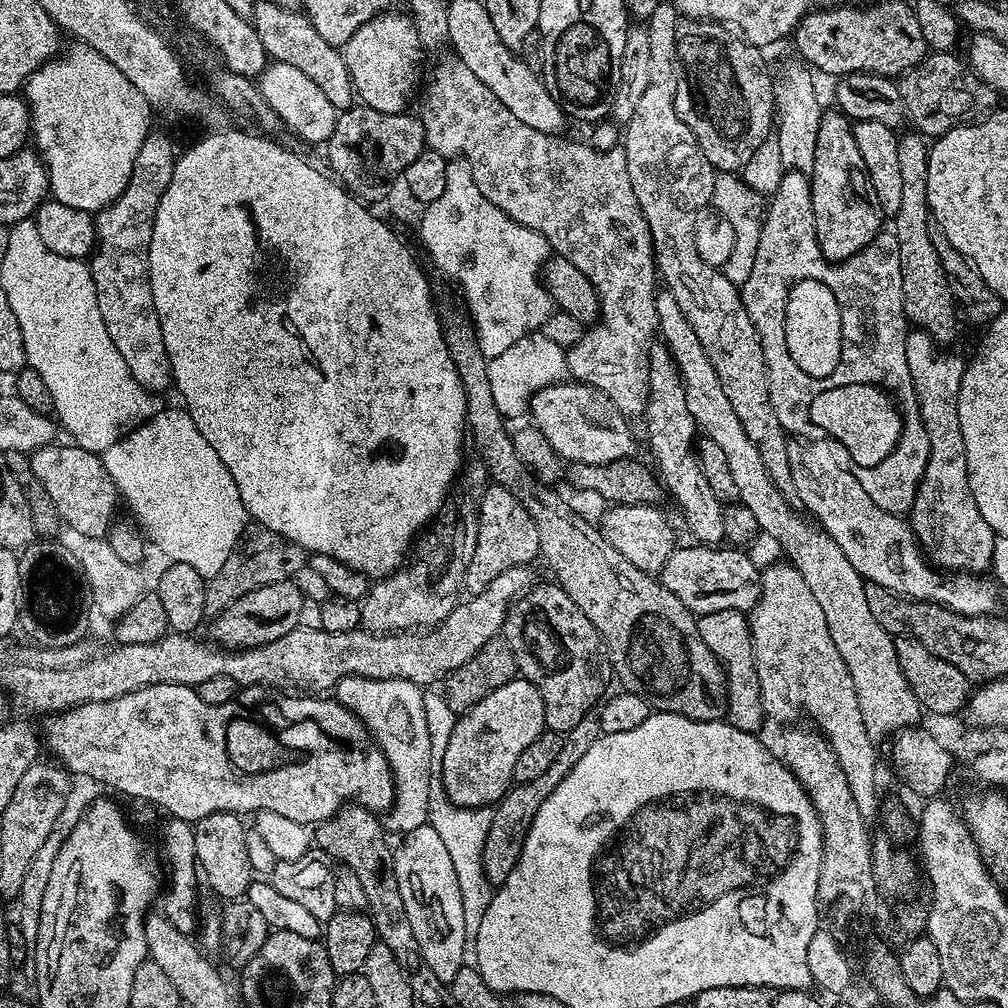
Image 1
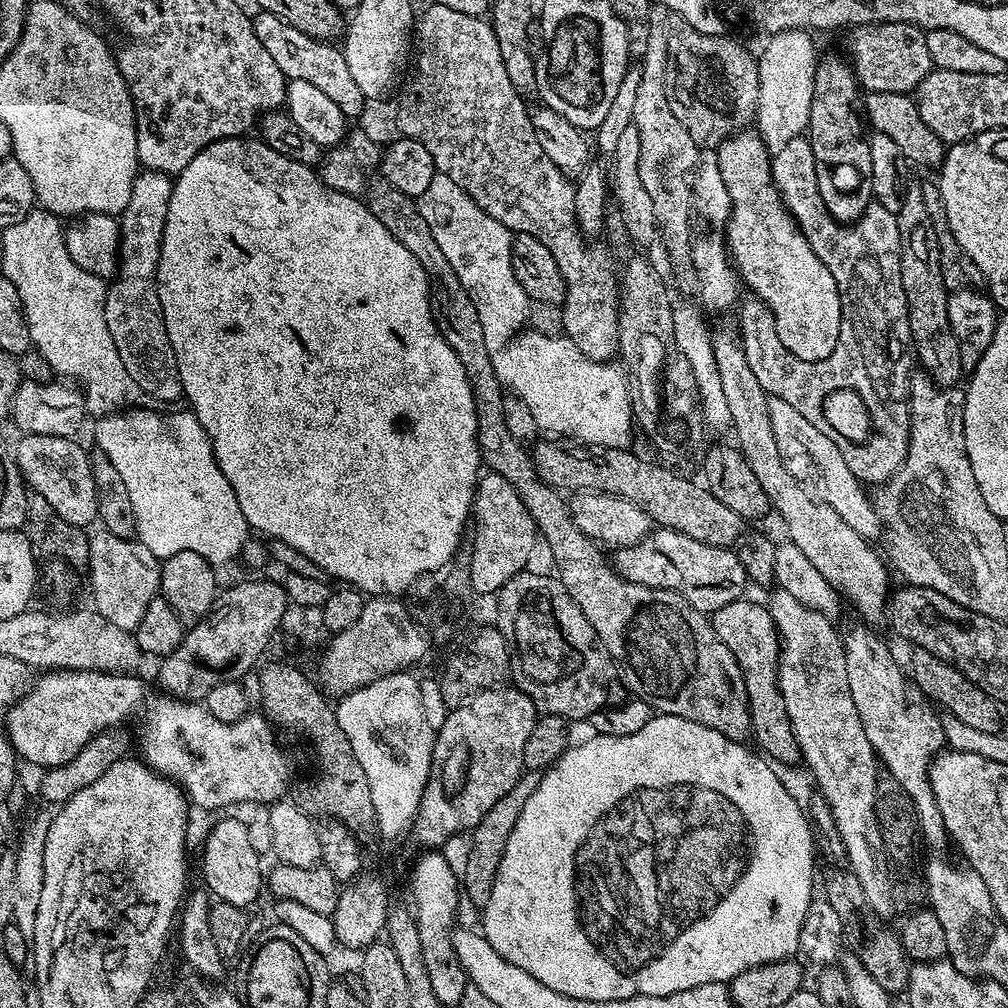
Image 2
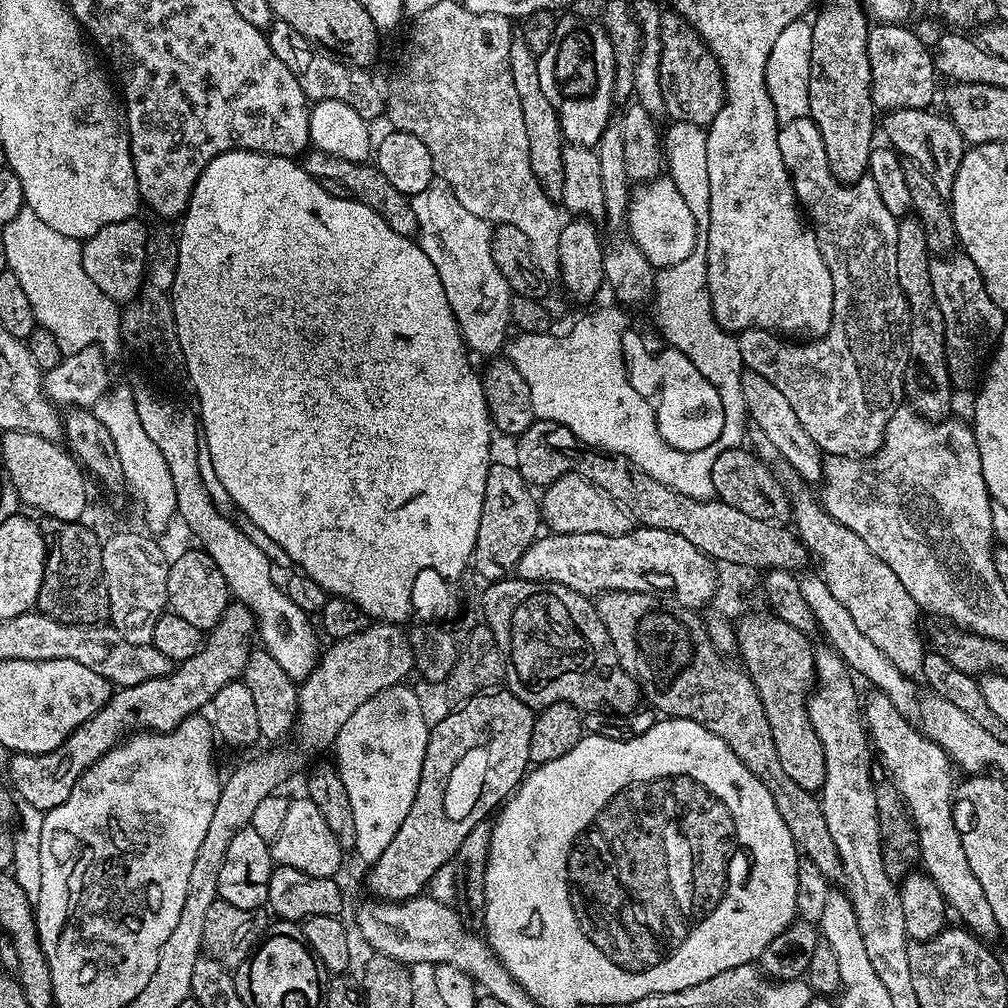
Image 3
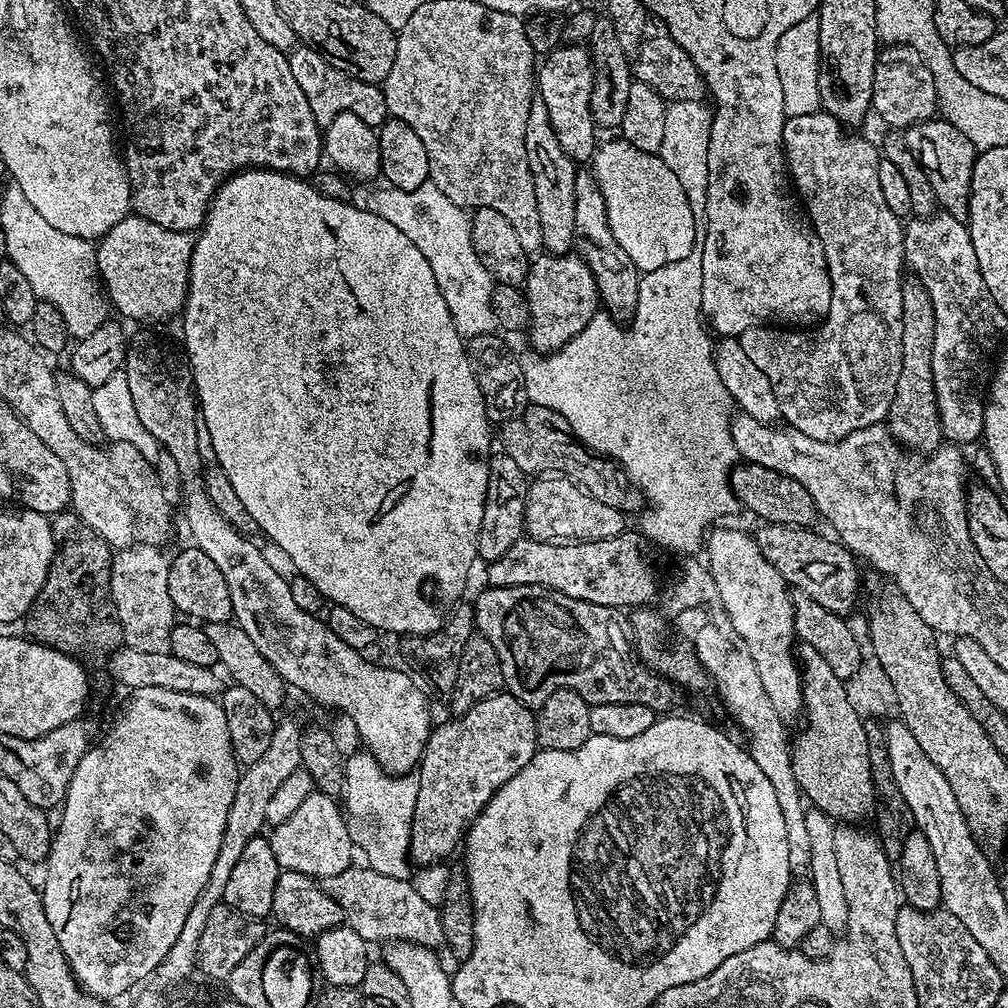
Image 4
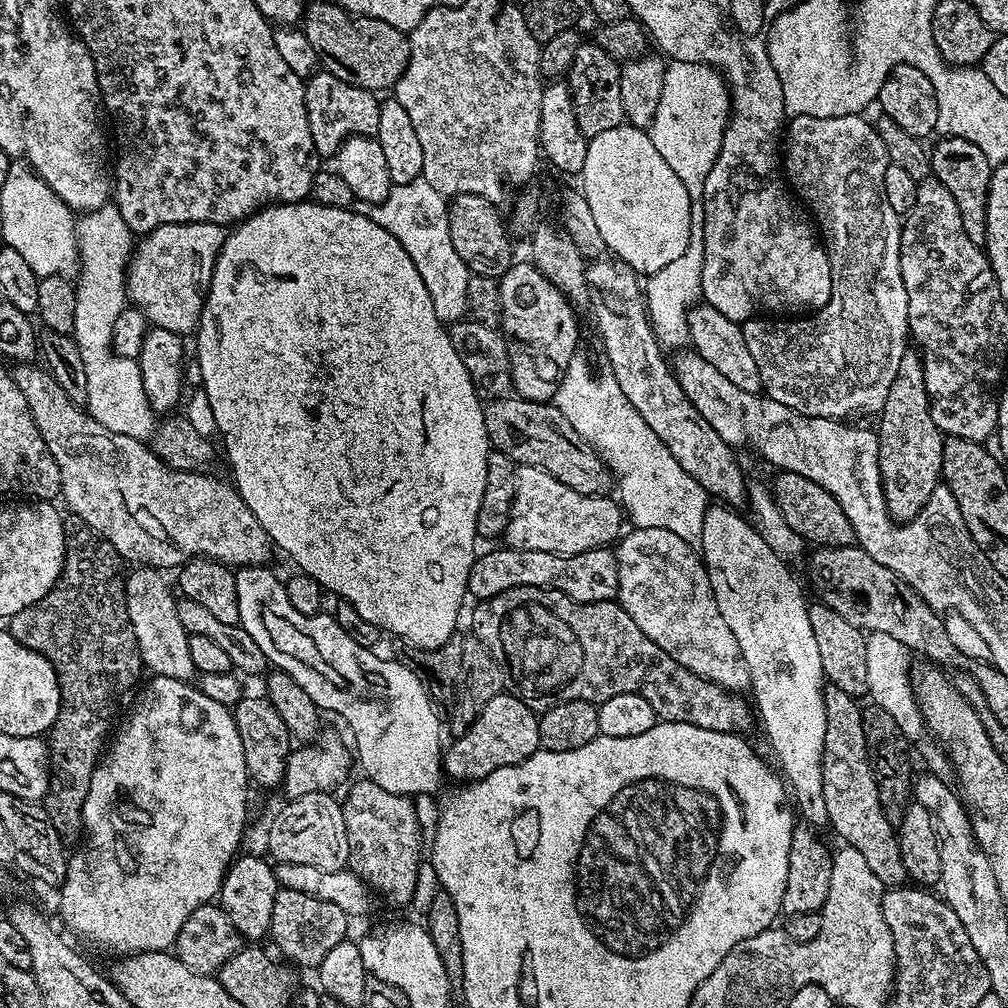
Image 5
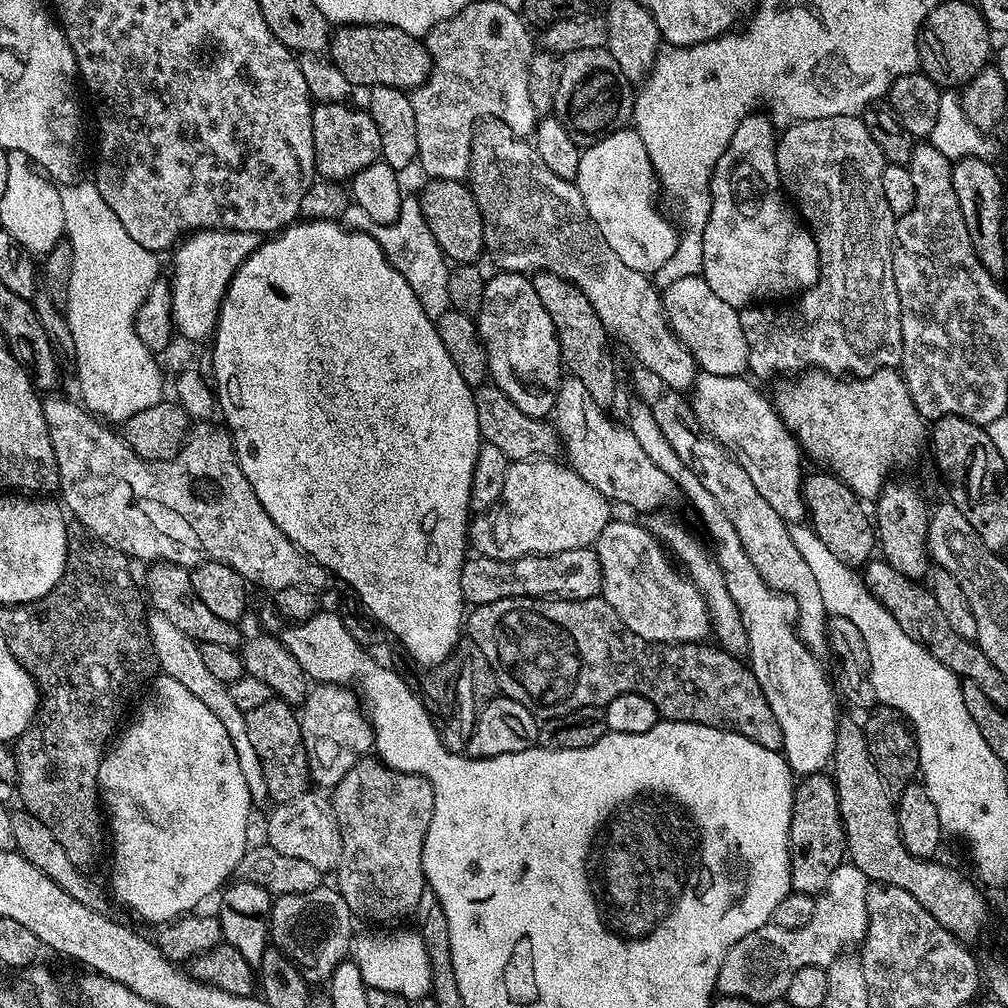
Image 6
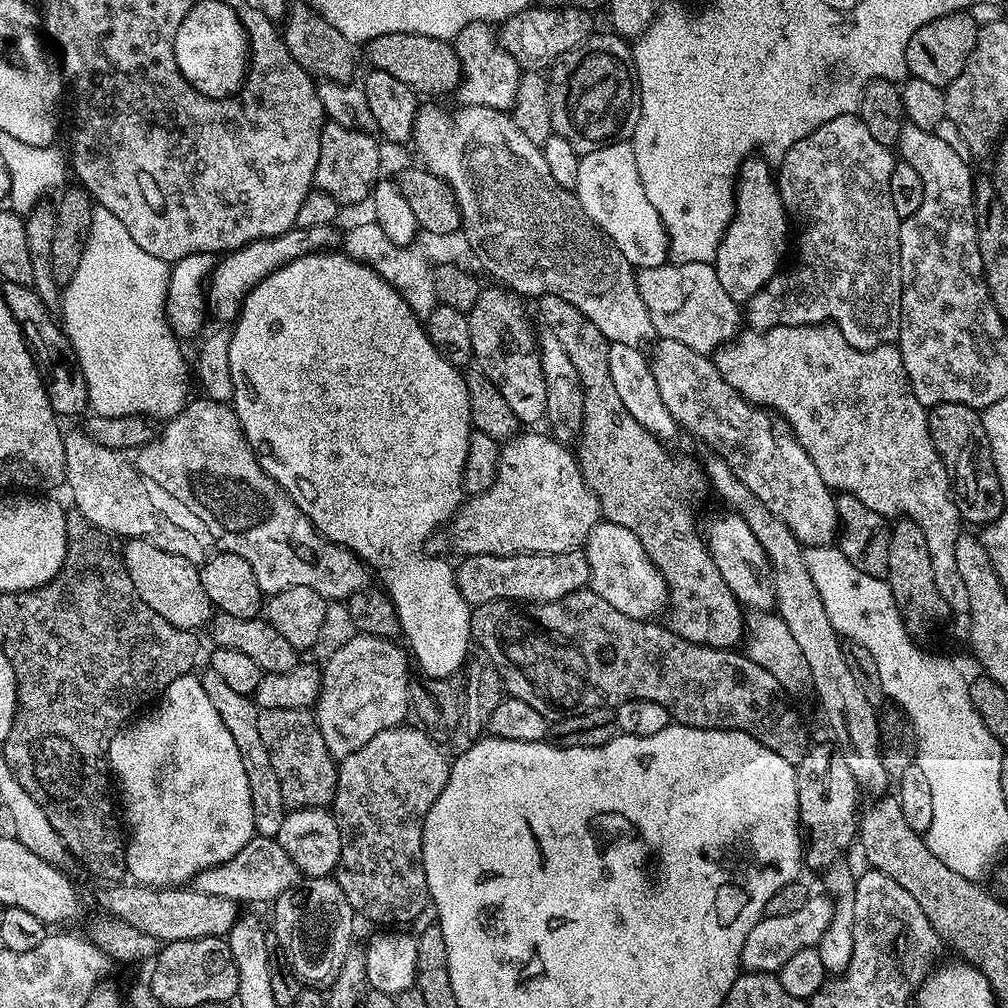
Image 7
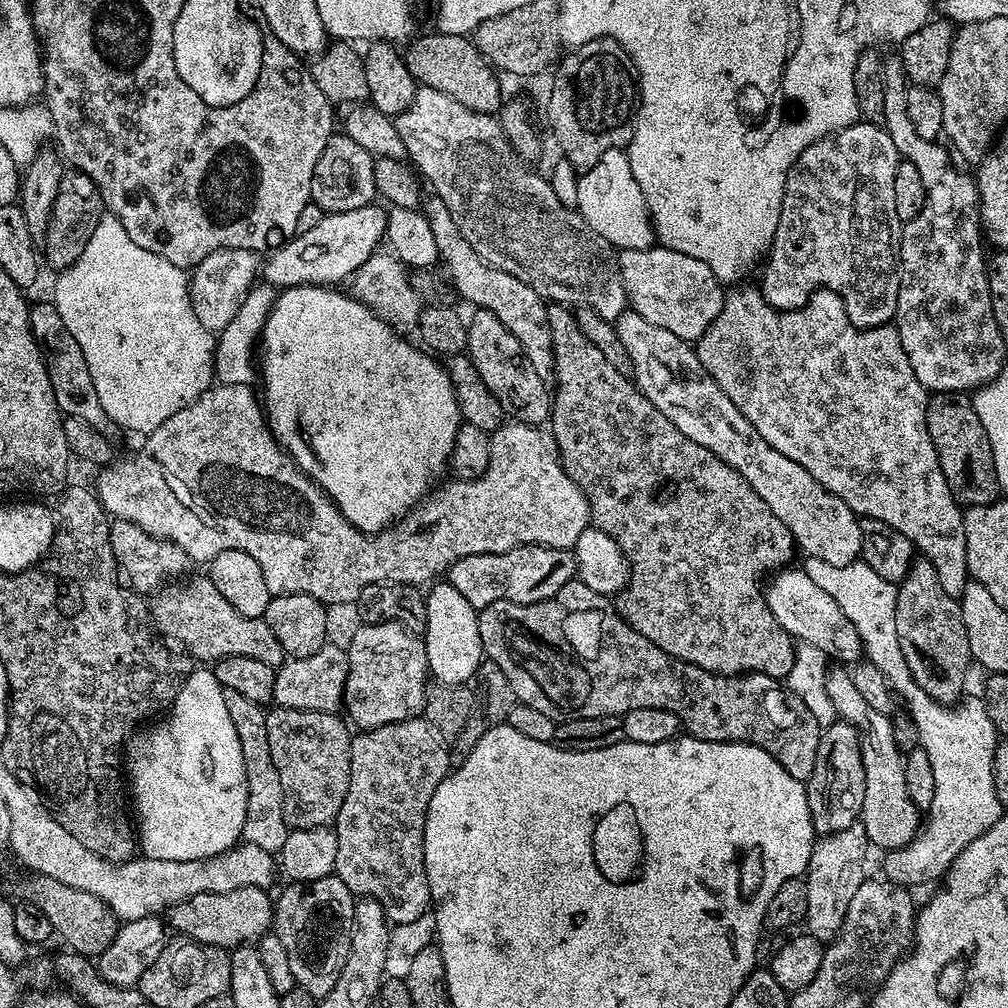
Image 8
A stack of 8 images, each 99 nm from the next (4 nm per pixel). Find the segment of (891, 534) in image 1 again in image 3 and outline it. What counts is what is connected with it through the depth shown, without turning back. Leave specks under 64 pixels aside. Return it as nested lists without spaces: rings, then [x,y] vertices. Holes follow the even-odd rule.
[[[751,370],[741,372],[740,385],[744,406],[751,423],[760,428],[762,434],[770,438],[770,442],[774,442],[774,447],[778,450],[780,457],[790,462],[793,470],[800,475],[801,481],[812,482],[808,480],[816,479],[819,481],[824,475],[825,457],[814,442],[814,438],[806,434],[802,422],[798,422],[798,414],[794,414],[794,406],[790,406],[786,394],[782,394],[782,390],[774,386],[774,382],[770,382],[762,374]]]

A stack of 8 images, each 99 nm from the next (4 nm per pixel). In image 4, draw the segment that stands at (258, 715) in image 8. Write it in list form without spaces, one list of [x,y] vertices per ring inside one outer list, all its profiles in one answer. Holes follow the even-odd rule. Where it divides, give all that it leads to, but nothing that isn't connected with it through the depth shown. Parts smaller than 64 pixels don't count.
[[[134,544],[129,548],[121,548],[113,555],[112,573],[110,574],[110,590],[112,601],[116,607],[116,617],[120,620],[124,644],[134,650],[147,652],[167,652],[170,630],[178,622],[178,613],[174,602],[170,602],[168,589],[169,557],[163,556],[161,549],[154,545]]]

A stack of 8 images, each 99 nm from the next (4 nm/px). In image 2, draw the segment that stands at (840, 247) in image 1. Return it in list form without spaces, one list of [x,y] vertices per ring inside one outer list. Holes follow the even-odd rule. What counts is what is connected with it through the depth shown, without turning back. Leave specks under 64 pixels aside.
[[[821,55],[816,62],[814,94],[806,129],[812,141],[818,190],[826,210],[841,224],[849,225],[873,203],[870,146],[864,136],[862,89],[851,63],[840,56]]]

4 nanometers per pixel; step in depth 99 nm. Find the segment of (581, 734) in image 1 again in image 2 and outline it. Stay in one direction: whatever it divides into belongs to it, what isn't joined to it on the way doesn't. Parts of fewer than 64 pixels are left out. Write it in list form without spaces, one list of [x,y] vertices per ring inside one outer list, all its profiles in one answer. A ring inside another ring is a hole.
[[[525,771],[521,774],[518,782],[514,782],[514,786],[510,786],[510,790],[506,790],[506,794],[502,794],[502,798],[498,798],[498,802],[494,802],[494,806],[490,806],[490,810],[486,810],[475,828],[471,829],[462,892],[470,898],[470,902],[474,902],[478,910],[483,909],[486,902],[490,902],[492,879],[496,877],[496,871],[502,862],[510,830],[514,822],[518,822],[518,814],[522,814],[522,806],[526,806],[526,798],[530,798],[530,794],[534,794],[534,790],[540,785],[540,777],[539,772]]]

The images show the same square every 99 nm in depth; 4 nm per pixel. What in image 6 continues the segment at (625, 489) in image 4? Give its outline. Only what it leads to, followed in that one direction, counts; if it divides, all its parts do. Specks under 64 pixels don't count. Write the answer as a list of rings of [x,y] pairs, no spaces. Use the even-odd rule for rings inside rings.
[[[485,382],[475,389],[474,406],[478,410],[478,430],[483,443],[498,446],[509,461],[530,460],[533,458],[552,458],[561,451],[560,436],[556,433],[555,423],[547,419],[539,420],[530,414],[522,414],[510,398],[495,384]]]

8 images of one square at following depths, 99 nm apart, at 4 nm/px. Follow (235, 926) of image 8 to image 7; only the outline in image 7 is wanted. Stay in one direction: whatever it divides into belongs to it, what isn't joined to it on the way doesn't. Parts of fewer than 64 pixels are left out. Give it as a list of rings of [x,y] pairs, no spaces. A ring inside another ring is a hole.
[[[108,882],[97,890],[96,900],[105,908],[103,911],[109,917],[128,922],[142,934],[150,934],[161,942],[201,940],[211,936],[227,937],[238,915],[235,900],[214,898],[188,886],[149,888],[132,882]]]

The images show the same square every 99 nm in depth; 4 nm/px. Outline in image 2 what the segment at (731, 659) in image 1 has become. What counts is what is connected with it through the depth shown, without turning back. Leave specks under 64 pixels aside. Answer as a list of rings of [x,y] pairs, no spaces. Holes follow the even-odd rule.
[[[741,598],[722,606],[717,612],[711,613],[710,619],[715,634],[726,644],[730,653],[734,654],[744,675],[752,719],[752,736],[757,744],[755,747],[777,765],[792,764],[795,760],[799,761],[801,755],[796,735],[792,733],[790,718],[786,714],[784,699],[776,685],[776,669],[780,662],[780,634],[767,607],[748,599]]]

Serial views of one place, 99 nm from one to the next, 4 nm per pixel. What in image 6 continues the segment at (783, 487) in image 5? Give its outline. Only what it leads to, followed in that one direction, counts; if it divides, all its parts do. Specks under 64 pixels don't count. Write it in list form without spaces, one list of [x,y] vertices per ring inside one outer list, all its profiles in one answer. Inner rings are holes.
[[[828,470],[816,471],[820,472],[805,475],[802,480],[802,495],[810,526],[839,560],[853,566],[867,565],[878,548],[873,517],[864,513],[865,505],[860,497],[851,492],[839,476]]]

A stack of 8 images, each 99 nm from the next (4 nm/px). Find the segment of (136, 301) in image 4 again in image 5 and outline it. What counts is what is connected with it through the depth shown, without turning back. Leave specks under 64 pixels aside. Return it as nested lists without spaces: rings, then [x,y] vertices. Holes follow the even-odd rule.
[[[167,224],[158,226],[153,232],[143,233],[128,261],[127,299],[131,307],[137,308],[151,327],[170,330],[185,338],[191,337],[200,324],[202,306],[208,296],[208,287],[225,235],[225,229],[219,224]]]

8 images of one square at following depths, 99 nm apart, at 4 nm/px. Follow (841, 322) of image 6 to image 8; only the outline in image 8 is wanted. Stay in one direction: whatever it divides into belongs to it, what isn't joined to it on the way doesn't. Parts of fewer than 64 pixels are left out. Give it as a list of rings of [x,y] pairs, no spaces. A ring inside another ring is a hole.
[[[857,122],[841,132],[833,132],[830,136],[823,136],[818,142],[806,146],[802,154],[796,159],[796,164],[788,172],[786,186],[782,194],[782,210],[778,218],[778,230],[772,239],[772,246],[766,253],[764,264],[764,277],[758,281],[760,293],[766,298],[766,302],[772,308],[780,312],[793,312],[801,308],[812,297],[812,293],[819,288],[829,288],[838,293],[844,303],[846,314],[850,322],[857,328],[878,328],[881,324],[889,323],[895,317],[898,306],[898,290],[900,289],[900,233],[902,222],[898,218],[898,210],[894,210],[894,170],[900,164],[900,156],[896,152],[894,141],[883,126],[878,124],[865,124]]]

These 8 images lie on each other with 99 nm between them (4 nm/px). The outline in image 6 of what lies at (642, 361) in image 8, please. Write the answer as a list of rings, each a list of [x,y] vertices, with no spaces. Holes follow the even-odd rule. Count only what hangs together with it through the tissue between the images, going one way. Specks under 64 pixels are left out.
[[[701,371],[690,389],[690,403],[696,423],[723,448],[728,449],[736,461],[750,474],[750,482],[758,494],[778,510],[782,519],[800,522],[806,509],[802,495],[802,448],[795,435],[785,427],[773,401],[768,400],[744,376],[719,376]]]

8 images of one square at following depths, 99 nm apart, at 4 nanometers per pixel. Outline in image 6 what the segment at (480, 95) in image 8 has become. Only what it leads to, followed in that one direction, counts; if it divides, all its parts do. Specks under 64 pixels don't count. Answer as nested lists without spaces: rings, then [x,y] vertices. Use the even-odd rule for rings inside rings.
[[[346,24],[337,27],[330,36],[330,59],[346,74],[353,86],[371,90],[378,86],[394,86],[415,90],[428,80],[432,72],[432,56],[421,37],[406,34],[385,24]]]

